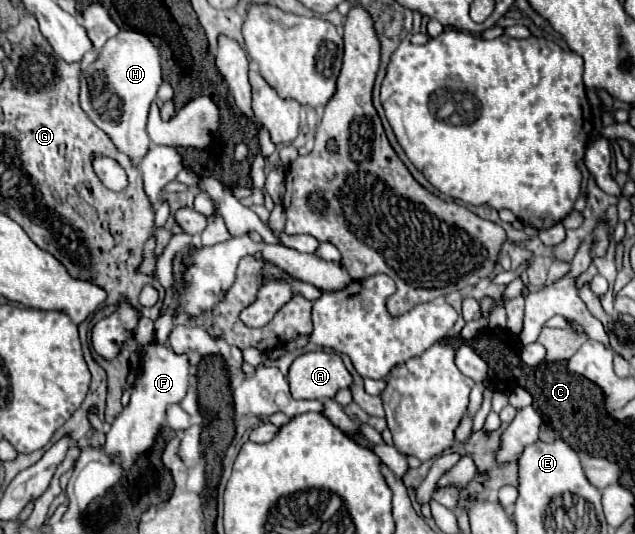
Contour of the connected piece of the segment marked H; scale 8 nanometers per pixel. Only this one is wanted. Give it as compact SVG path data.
M128 26L110 38L96 54L96 58L84 64L80 70L80 108L102 132L110 136L116 150L126 154L134 166L140 166L150 150L146 122L150 104L156 100L160 84L162 66L158 48L146 34Z

